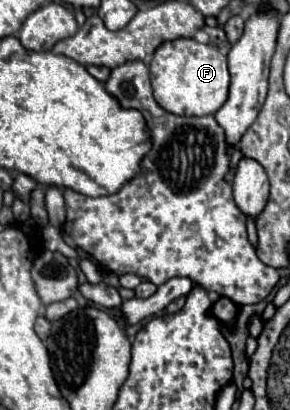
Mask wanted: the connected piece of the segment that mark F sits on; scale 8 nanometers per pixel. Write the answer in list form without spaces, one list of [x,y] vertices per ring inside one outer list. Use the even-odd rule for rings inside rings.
[[[194,38],[164,42],[150,62],[150,80],[156,102],[178,116],[216,114],[226,102],[230,88],[227,57],[214,44],[200,44]]]

